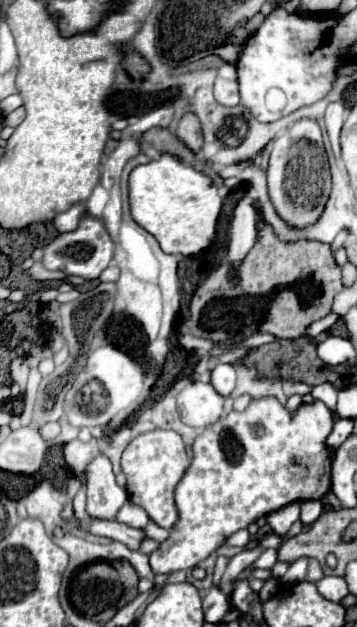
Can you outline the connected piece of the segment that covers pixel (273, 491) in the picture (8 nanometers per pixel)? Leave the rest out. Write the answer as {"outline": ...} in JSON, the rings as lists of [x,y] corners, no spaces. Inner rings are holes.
{"outline":[[[276,397],[252,399],[250,405],[238,413],[230,411],[216,423],[208,425],[204,433],[194,439],[192,463],[184,477],[174,489],[174,501],[178,509],[178,521],[170,529],[166,541],[150,555],[150,567],[154,573],[172,573],[180,569],[192,569],[200,561],[208,559],[218,547],[224,545],[226,537],[238,529],[248,529],[250,523],[266,517],[290,503],[320,501],[330,491],[330,469],[332,451],[326,445],[326,437],[334,427],[334,413],[322,403],[302,403],[296,413],[290,411]]]}

